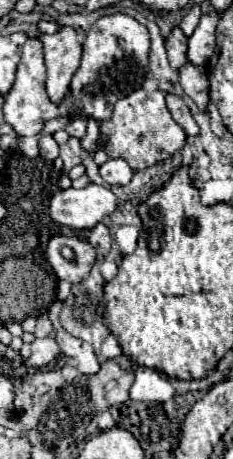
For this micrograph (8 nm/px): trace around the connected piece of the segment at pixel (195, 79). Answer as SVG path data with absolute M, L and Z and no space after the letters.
M187 63L187 67L179 69L179 81L183 91L195 101L201 113L207 113L209 103L209 77L205 67L197 67L193 63Z

